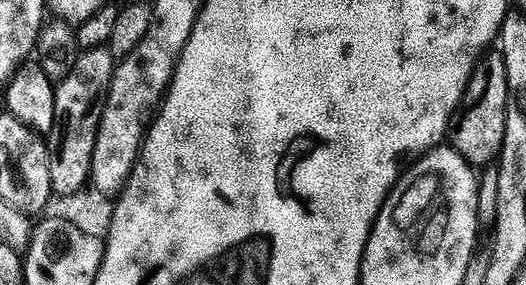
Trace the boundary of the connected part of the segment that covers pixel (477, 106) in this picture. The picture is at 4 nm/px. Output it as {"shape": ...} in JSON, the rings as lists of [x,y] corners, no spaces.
{"shape":[[[492,49],[481,58],[472,70],[472,80],[464,93],[464,102],[456,112],[450,128],[450,146],[473,169],[481,169],[487,163],[495,164],[504,149],[506,121],[508,120],[508,70],[504,52]]]}

